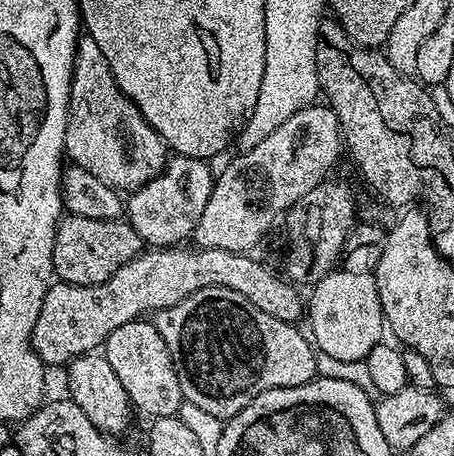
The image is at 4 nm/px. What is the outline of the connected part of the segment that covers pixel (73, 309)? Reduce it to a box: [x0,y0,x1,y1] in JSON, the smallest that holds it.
[30,247,304,367]

